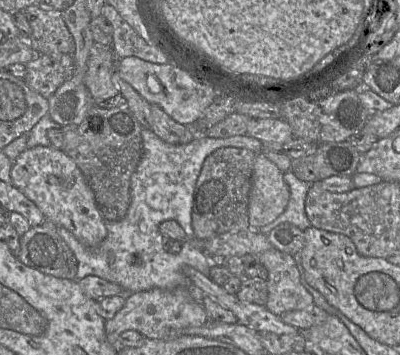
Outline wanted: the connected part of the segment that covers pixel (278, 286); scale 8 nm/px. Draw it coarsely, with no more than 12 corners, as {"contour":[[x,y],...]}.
{"contour":[[275,248],[258,261],[268,271],[265,307],[273,314],[314,305],[295,257]]}

